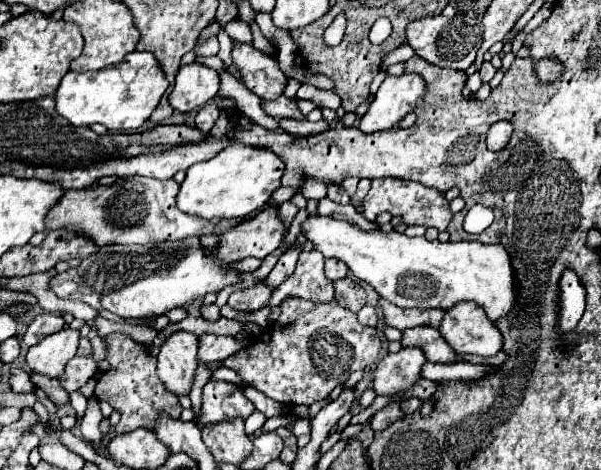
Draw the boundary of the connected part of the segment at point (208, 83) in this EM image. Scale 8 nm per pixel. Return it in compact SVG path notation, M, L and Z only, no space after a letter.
M201 63L183 65L177 73L169 103L177 111L191 111L211 101L219 91L219 73Z

